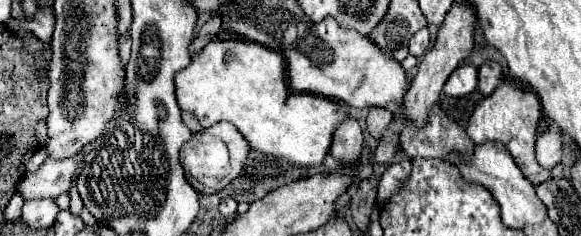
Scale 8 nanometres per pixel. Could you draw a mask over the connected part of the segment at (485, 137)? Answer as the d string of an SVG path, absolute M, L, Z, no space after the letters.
M502 81L490 97L486 97L482 103L476 105L476 109L468 121L466 133L476 145L482 145L486 141L500 141L510 151L514 163L520 167L520 171L526 175L526 179L532 185L540 185L550 179L550 171L542 169L534 155L534 145L536 145L534 135L536 135L536 127L538 127L538 117L540 117L538 97L532 91L526 91L514 83Z

